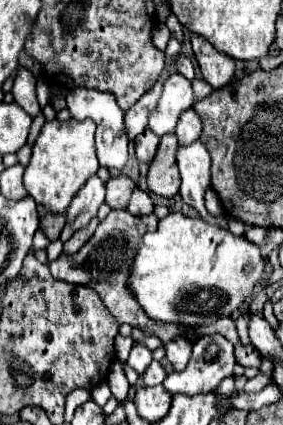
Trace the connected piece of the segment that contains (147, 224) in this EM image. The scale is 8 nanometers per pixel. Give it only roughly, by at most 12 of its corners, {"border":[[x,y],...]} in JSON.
{"border":[[112,211],[52,277],[90,285],[118,323],[162,343],[178,325],[152,321],[126,289],[128,267],[154,213]]}

